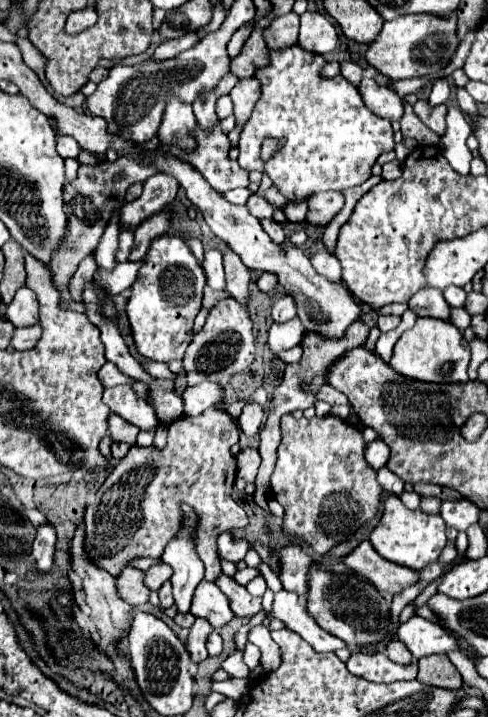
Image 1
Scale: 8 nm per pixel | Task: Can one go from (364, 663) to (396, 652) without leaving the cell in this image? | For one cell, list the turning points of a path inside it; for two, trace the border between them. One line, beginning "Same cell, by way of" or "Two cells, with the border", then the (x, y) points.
Two cells, with the border (385, 650), (387, 656), (389, 657), (389, 660), (392, 660), (393, 662), (400, 664), (401, 666), (410, 666), (411, 664), (414, 664), (416, 661)

